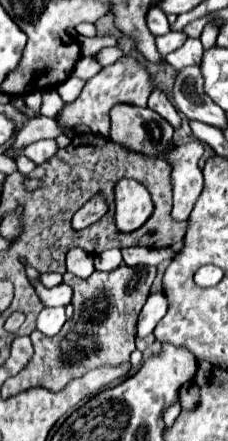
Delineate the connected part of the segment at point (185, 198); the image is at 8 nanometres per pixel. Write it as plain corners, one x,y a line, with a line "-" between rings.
189,141
169,151
171,179
173,179
173,211
175,221
189,219
189,213
203,189
203,173
197,161
203,155
203,145
199,141

